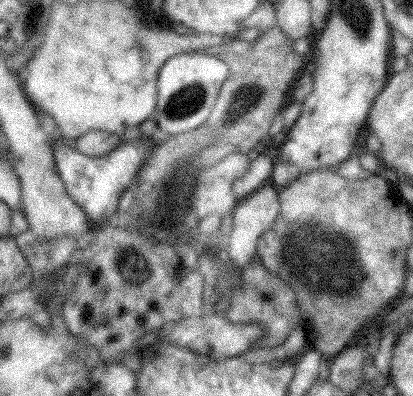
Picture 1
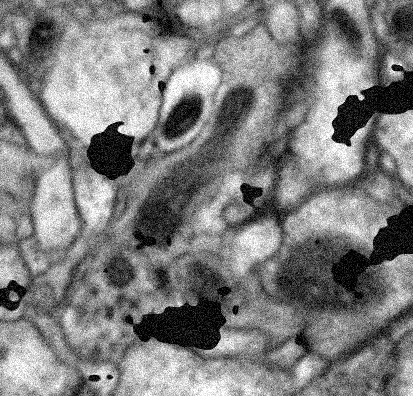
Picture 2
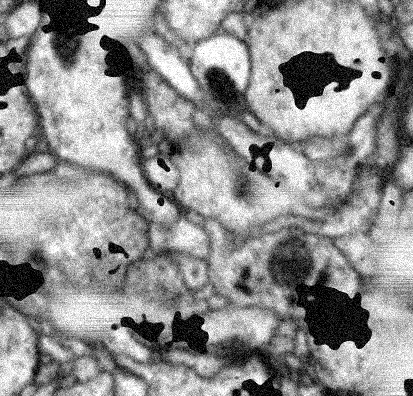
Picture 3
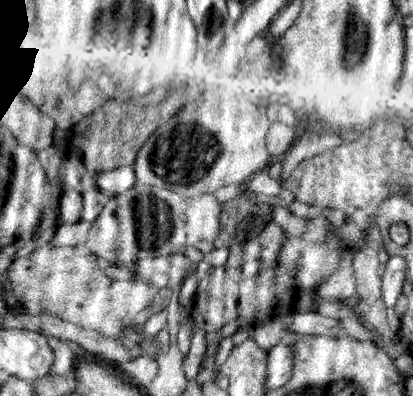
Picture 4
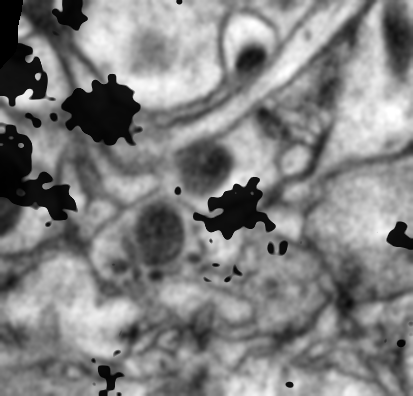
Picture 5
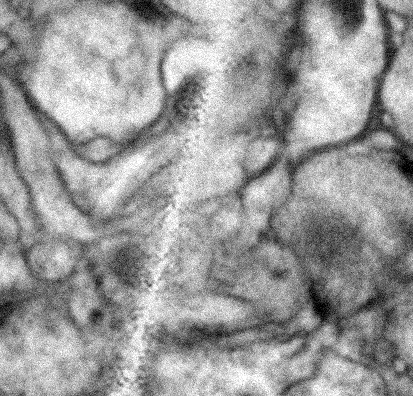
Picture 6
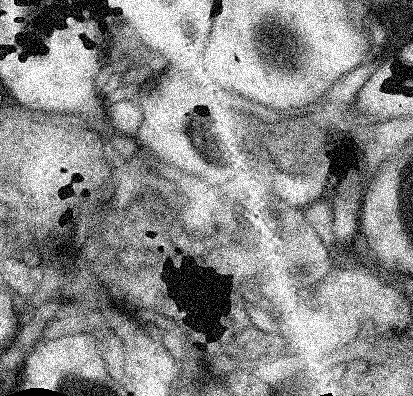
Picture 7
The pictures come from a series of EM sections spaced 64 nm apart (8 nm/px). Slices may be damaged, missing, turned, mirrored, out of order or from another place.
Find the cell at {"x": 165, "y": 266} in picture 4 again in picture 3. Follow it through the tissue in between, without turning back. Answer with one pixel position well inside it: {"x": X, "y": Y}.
{"x": 253, "y": 328}

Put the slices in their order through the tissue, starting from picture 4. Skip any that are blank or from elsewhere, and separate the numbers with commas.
4, 7, 5, 3, 6, 1, 2

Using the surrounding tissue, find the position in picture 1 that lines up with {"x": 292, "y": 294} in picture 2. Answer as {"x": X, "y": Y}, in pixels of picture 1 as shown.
{"x": 291, "y": 276}

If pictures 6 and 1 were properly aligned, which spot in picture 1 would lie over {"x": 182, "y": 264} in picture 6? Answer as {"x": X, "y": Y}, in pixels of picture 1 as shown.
{"x": 180, "y": 284}

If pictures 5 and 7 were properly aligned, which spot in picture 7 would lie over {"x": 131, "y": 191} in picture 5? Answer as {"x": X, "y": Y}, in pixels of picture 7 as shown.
{"x": 293, "y": 192}

